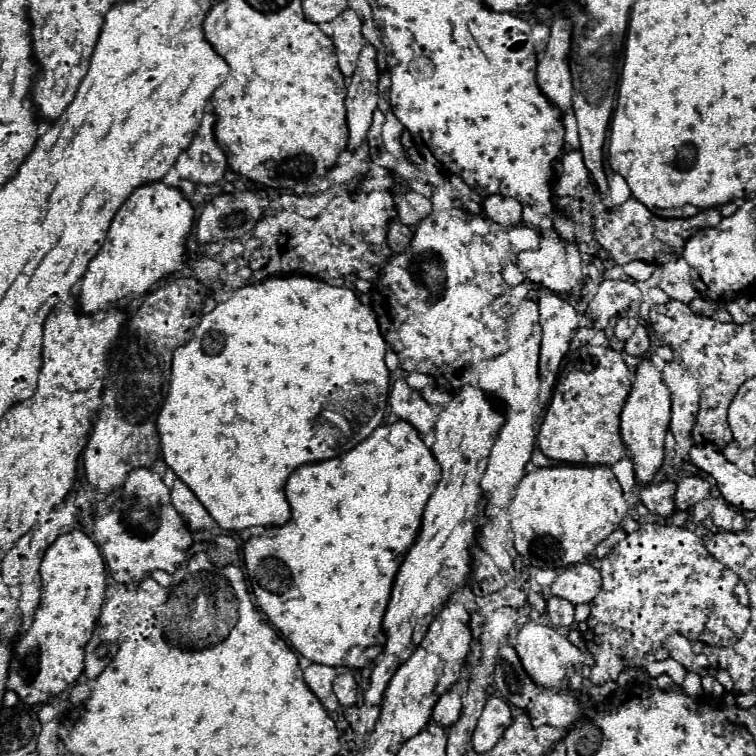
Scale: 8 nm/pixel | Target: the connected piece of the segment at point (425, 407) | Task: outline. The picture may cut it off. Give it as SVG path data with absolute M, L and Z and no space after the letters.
M396 383L392 393L390 393L390 411L402 419L412 423L420 433L428 433L434 423L434 411L430 405L420 399L416 391L412 391L406 383Z

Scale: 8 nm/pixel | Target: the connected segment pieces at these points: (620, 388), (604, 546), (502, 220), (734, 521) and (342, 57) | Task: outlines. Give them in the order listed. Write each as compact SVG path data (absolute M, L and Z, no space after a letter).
M584 345L582 349L570 351L564 359L564 367L556 381L550 409L538 431L538 447L550 459L578 463L578 465L612 465L614 461L626 457L626 447L620 435L620 409L630 391L630 369L620 353L610 347Z
M622 529L612 531L612 533L610 533L610 535L608 535L608 537L606 537L598 547L596 547L596 555L598 555L598 559L600 559L600 557L604 557L612 547L616 547L624 537L626 537L626 533L624 533Z
M490 195L484 199L484 211L500 225L518 225L522 219L522 205L514 197Z
M716 503L712 509L712 521L716 527L722 527L726 531L742 531L744 529L744 519L740 513L730 509L724 503Z
M342 11L334 21L332 43L338 55L338 69L344 77L350 77L356 69L356 57L364 47L364 37L360 33L360 19L354 11Z

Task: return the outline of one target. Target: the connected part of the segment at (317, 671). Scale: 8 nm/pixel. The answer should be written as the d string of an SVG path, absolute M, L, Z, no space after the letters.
M310 663L304 671L304 683L308 685L308 689L318 697L318 701L328 709L336 709L338 707L338 701L336 697L332 695L332 681L336 677L336 671L334 667L328 667L328 665L320 665L320 663Z

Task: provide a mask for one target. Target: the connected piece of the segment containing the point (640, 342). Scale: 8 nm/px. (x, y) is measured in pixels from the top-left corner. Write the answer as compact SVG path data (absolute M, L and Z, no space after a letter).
M638 325L632 337L626 341L626 353L633 356L643 355L650 346L649 331L646 327Z

